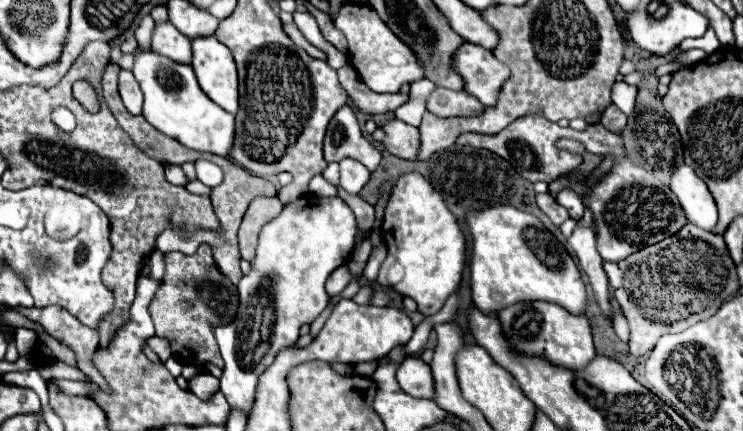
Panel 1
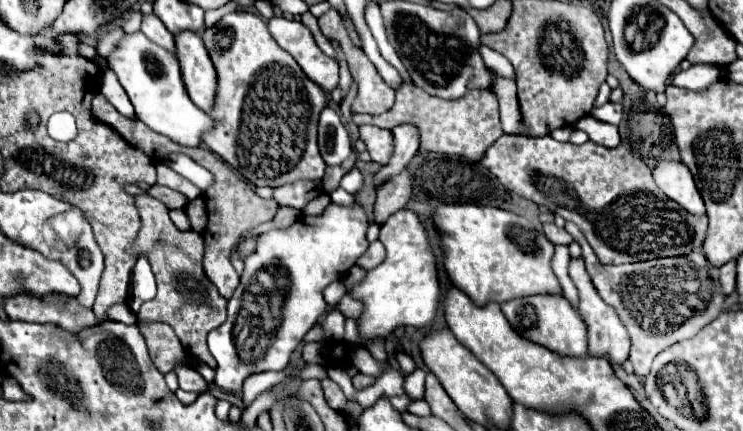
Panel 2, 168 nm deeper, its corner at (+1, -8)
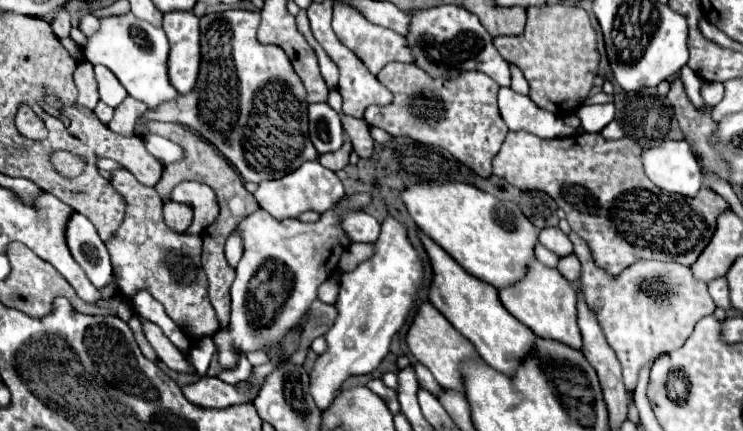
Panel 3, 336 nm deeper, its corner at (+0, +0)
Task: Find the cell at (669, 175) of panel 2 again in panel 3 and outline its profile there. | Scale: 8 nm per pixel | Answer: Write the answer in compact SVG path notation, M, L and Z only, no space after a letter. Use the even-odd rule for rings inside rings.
M664 140L642 152L646 176L666 192L696 196L702 188L702 174L696 156L686 140Z

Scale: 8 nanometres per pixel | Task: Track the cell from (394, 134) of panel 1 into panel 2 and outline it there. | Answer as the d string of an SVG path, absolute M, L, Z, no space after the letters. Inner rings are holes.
M361 126L359 128L361 140L367 144L373 162L387 164L393 156L393 132L381 130L377 126Z

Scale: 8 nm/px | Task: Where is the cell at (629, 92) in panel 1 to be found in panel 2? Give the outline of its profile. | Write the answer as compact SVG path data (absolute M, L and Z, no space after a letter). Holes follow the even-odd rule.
M609 102L601 108L593 108L591 114L595 118L601 118L601 120L609 122L609 124L619 124L621 118L623 118L623 104L621 102Z

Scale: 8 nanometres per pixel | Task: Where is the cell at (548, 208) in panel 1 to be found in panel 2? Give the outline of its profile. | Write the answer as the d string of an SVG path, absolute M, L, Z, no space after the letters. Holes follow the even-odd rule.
M553 222L543 224L543 232L553 244L571 244L571 240L573 240L573 236L569 236L569 232L565 232L565 228L555 226Z

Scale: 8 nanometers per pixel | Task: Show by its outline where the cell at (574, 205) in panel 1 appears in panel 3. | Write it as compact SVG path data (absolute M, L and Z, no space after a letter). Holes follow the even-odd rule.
M572 232L568 238L572 240L574 254L582 264L576 286L582 290L582 298L588 308L596 312L606 342L622 364L624 386L634 390L638 372L646 362L650 362L656 354L680 348L690 338L696 322L714 312L716 306L708 294L708 286L698 282L688 266L656 260L640 260L626 268L620 276L612 278L592 262L590 250L578 234Z

